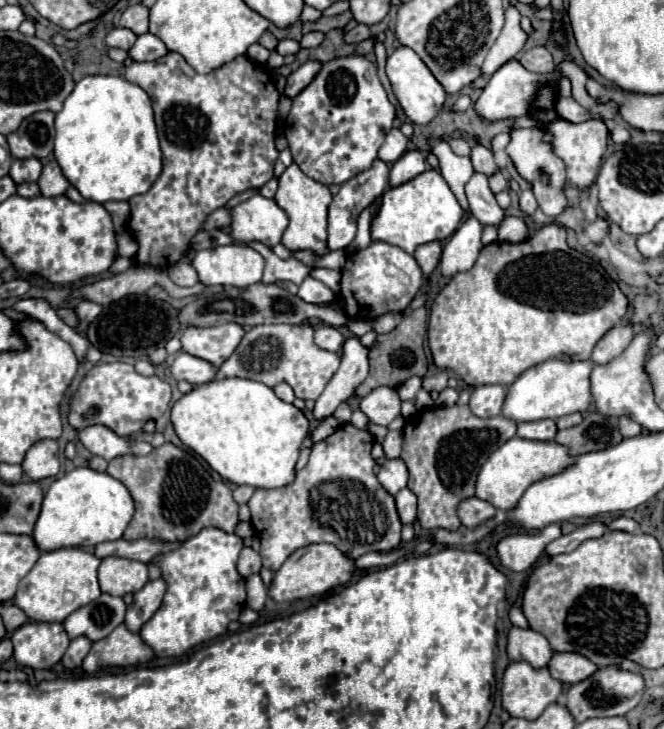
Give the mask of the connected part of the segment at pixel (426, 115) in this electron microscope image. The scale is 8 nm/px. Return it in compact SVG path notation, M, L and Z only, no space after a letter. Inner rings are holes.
M399 46L389 58L387 58L387 78L391 82L393 94L399 100L403 112L407 114L407 118L415 124L427 124L435 118L435 114L443 108L447 94L443 90L443 86L435 80L435 76L431 74L431 70L425 66L425 62L407 46Z

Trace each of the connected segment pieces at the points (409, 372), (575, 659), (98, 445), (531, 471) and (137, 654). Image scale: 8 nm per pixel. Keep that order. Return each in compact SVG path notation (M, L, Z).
M421 306L421 308L413 310L411 314L407 314L395 330L391 330L389 334L377 336L375 344L369 350L369 364L371 364L369 376L357 388L359 398L367 396L371 390L375 390L379 386L397 388L401 382L405 382L411 376L425 376L425 372L427 372L427 358L425 358L425 350L423 350L423 340L427 334L425 328L427 328L427 310Z
M555 652L553 658L549 660L547 668L553 678L557 678L565 684L581 682L597 670L597 666L593 662L589 662L589 658L585 658L583 654L573 654L573 652L565 652L565 654Z
M87 426L85 430L79 430L79 440L81 444L95 456L101 456L105 460L113 460L121 454L137 454L137 456L145 456L153 450L151 444L147 442L139 442L139 444L129 444L125 438L117 436L113 430L109 430L107 426Z
M511 438L501 448L497 448L487 462L481 466L477 476L477 498L493 504L497 510L513 510L517 506L517 498L525 494L525 486L531 486L537 482L537 478L549 478L549 474L559 474L569 466L569 462L575 462L575 458L561 446L559 442L529 442L525 438Z
M121 624L107 638L93 644L83 660L83 670L87 674L99 674L109 668L141 666L153 658L153 650L141 640L141 636Z

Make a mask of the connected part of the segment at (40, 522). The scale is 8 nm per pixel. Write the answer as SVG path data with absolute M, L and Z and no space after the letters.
M75 468L49 486L31 536L41 552L89 548L107 540L119 540L131 522L133 512L135 506L131 494L119 480L91 468Z

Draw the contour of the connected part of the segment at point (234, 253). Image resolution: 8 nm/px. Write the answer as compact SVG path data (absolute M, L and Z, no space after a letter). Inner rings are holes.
M243 244L217 246L209 250L197 250L191 266L197 270L199 280L205 286L233 286L245 288L261 282L265 270L265 258Z

